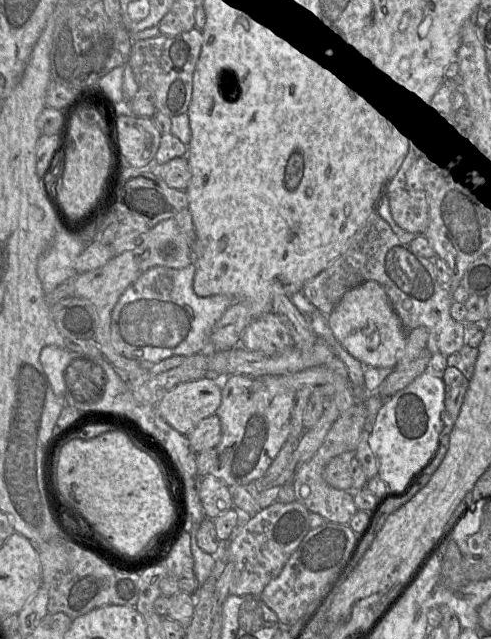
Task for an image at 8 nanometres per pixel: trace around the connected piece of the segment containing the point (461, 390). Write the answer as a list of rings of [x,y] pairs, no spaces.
[[[447,366],[443,375],[445,383],[445,405],[441,414],[443,429],[441,435],[450,435],[459,416],[470,380],[455,367]]]

